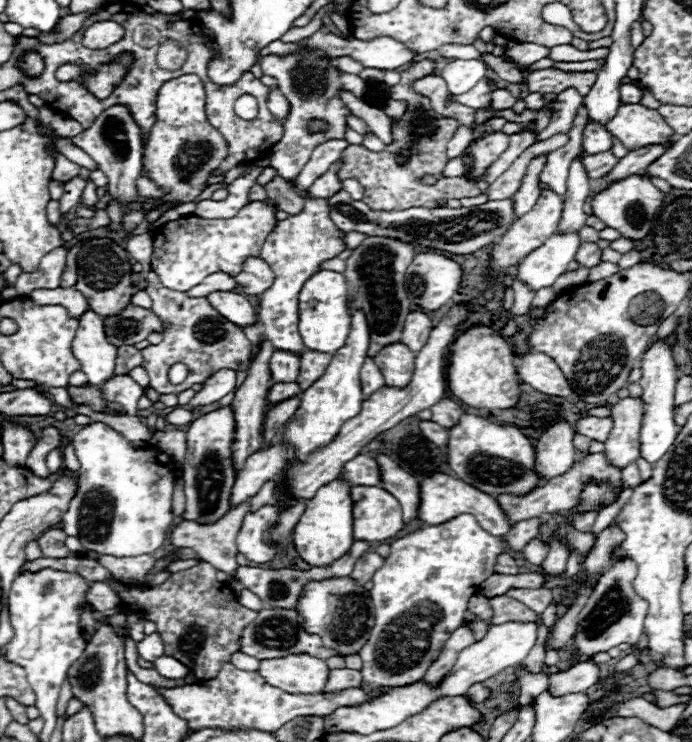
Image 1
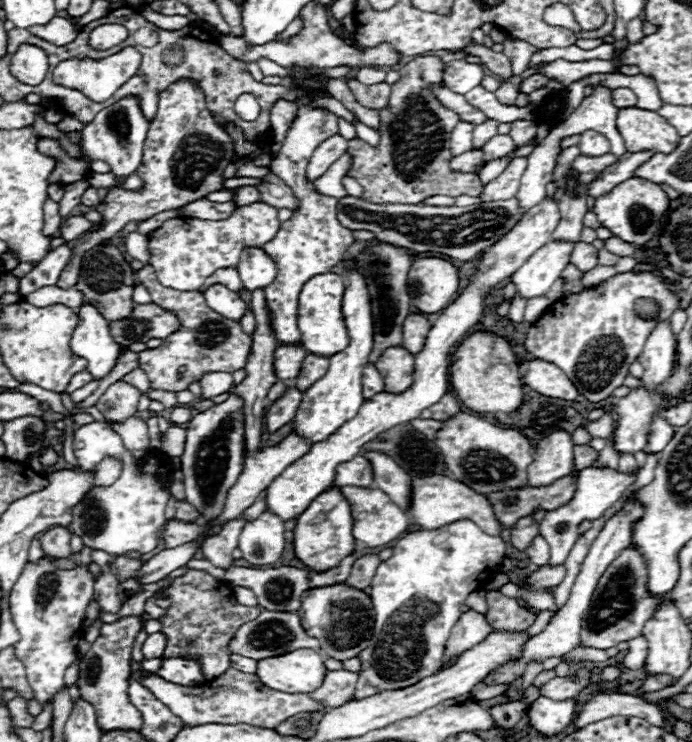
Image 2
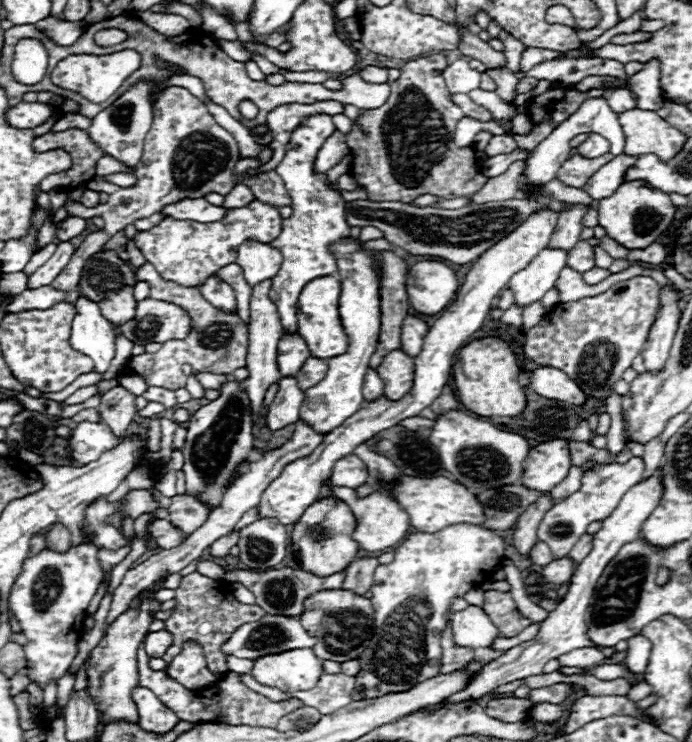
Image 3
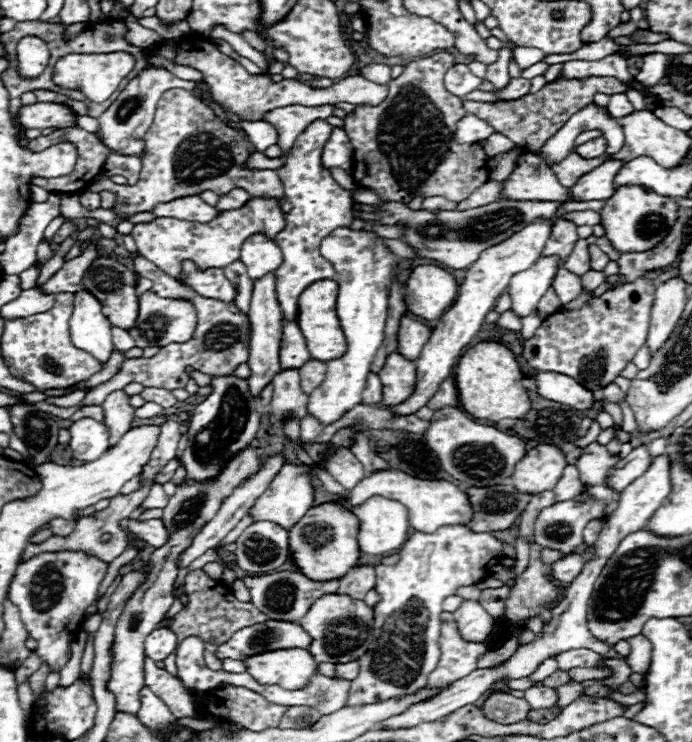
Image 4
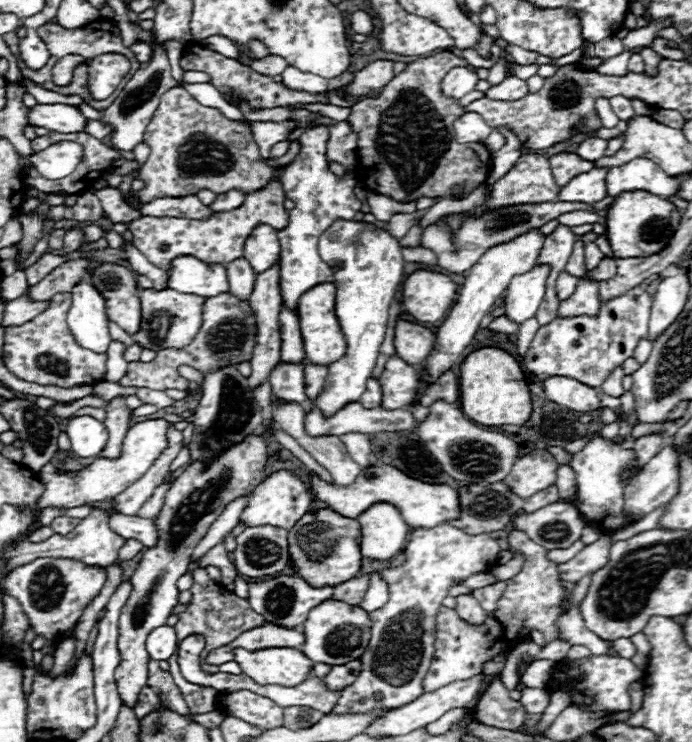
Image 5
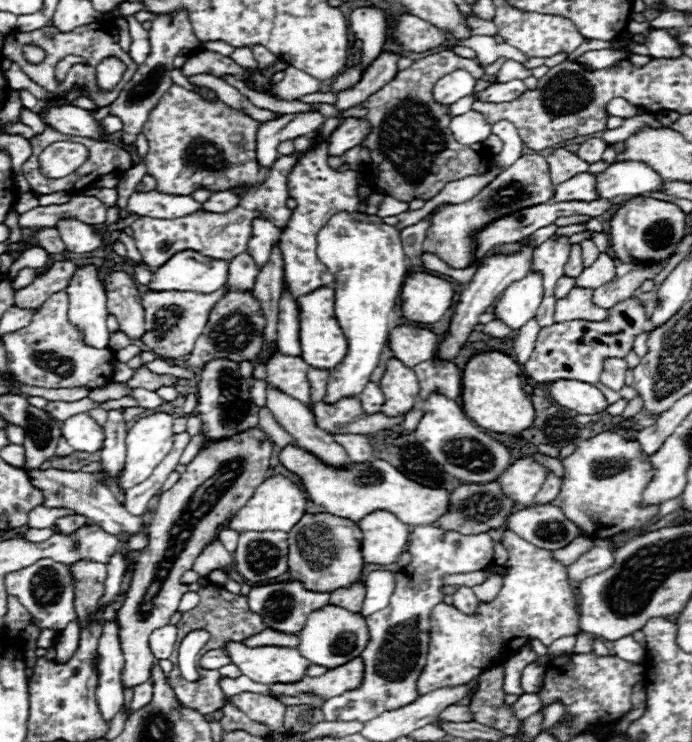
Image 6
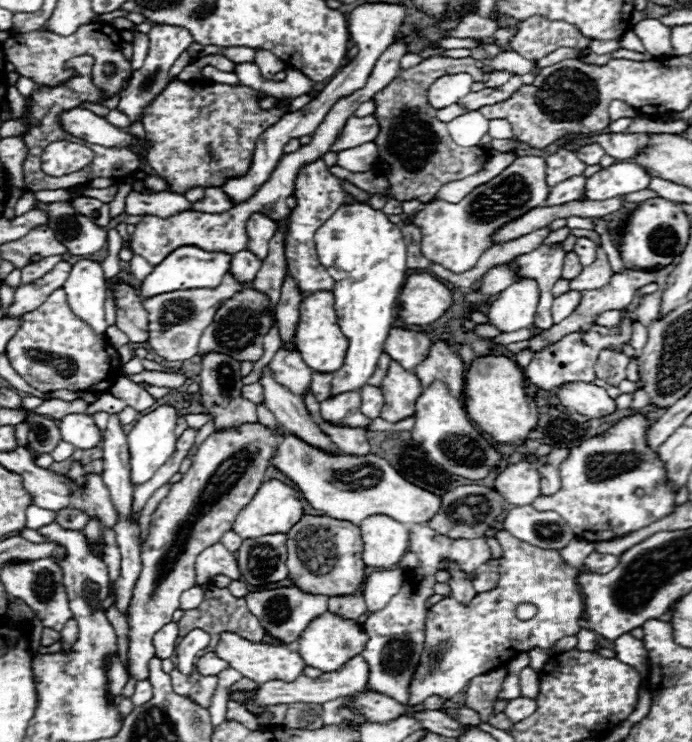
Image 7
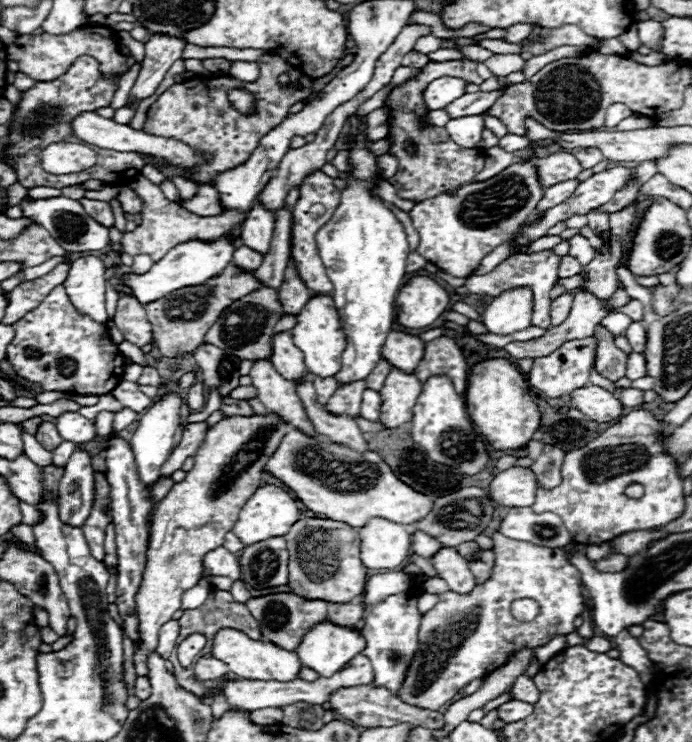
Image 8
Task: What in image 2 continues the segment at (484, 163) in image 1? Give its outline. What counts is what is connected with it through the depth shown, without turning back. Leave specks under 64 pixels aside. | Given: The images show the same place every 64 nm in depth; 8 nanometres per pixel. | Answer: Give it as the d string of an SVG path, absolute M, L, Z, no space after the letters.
M494 136L482 148L486 162L494 160L494 158L500 158L500 156L512 152L512 150L514 150L514 140L510 136Z

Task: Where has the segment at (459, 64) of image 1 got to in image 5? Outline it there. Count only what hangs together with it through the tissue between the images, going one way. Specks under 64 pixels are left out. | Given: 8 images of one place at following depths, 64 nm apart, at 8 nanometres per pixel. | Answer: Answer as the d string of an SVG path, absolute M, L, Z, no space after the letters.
M452 68L440 82L440 88L442 88L444 96L460 100L464 94L474 90L476 82L478 82L478 76L474 72L470 72L468 68Z

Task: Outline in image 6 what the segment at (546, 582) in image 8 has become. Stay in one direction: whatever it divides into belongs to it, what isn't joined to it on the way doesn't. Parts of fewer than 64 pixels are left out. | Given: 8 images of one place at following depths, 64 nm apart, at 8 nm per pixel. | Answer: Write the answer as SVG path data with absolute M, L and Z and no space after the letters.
M504 530L502 544L508 550L508 562L504 564L506 574L502 576L502 590L492 602L478 602L478 610L472 616L462 614L456 606L446 602L440 602L432 610L428 660L420 682L416 682L418 696L438 688L468 684L484 670L500 666L532 640L550 646L562 636L574 636L580 632L578 598L566 566L554 560L552 552L532 546L510 530Z

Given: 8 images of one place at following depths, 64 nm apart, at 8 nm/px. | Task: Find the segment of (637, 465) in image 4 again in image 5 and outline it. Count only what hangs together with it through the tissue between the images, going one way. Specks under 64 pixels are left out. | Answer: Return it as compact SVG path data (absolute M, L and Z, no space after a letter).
M650 434L650 436L642 436L636 440L634 450L638 454L638 466L642 468L652 456L656 456L656 452L662 446L662 436L660 434Z

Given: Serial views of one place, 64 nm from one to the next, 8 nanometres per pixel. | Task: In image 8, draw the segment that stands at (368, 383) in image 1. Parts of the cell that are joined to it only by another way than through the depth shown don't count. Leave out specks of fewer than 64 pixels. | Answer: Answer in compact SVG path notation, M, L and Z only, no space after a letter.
M366 388L364 390L364 396L362 396L362 404L360 404L360 416L364 420L378 422L378 418L380 418L380 406L382 406L380 394L376 390Z

